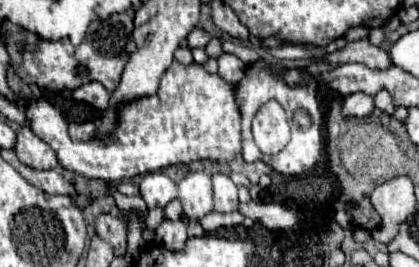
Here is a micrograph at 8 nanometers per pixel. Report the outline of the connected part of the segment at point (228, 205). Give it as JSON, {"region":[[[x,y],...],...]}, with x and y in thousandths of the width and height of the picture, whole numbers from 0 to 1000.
{"region":[[[518,648],[508,655],[508,753],[513,753],[513,790],[523,798],[547,798],[547,790],[566,790],[570,775],[570,738],[566,738],[566,700],[561,685],[532,655]]]}

